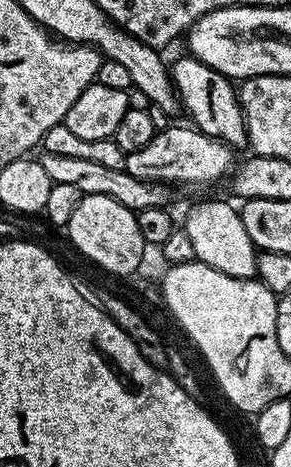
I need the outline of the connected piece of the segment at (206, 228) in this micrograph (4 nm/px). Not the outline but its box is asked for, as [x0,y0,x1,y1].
[184,201,259,278]

